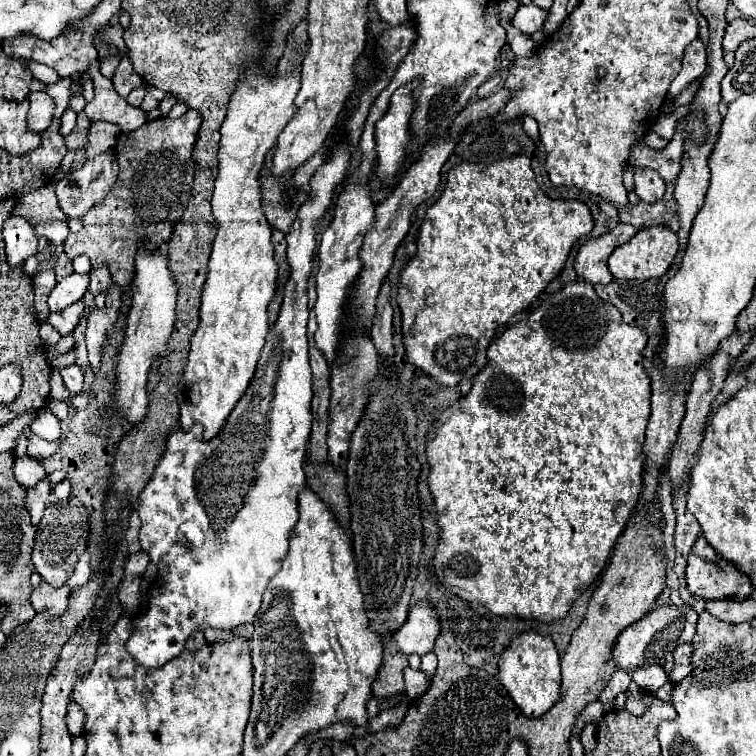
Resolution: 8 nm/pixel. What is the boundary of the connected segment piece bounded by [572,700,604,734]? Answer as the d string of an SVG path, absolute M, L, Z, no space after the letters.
M600 700L590 702L590 704L582 710L582 714L578 716L578 720L576 720L572 732L578 734L578 730L582 730L582 726L584 726L586 722L598 722L598 720L602 718L602 714L604 714L604 704L600 704Z

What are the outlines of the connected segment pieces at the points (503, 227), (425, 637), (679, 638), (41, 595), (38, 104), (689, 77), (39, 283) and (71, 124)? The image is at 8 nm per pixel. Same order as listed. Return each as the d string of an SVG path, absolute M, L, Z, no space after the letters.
M524 154L492 164L460 162L448 172L442 196L426 208L418 232L418 250L400 272L398 306L402 310L402 342L408 362L442 382L456 386L486 364L486 348L500 326L524 310L558 276L572 244L592 230L590 210L580 200L552 200L536 184L530 158Z
M420 602L410 608L408 620L392 634L400 652L424 656L432 650L436 636L440 634L440 624L430 608L430 602Z
M676 604L658 606L658 608L650 610L642 620L628 626L618 636L614 652L612 652L612 660L616 662L618 668L622 668L626 672L632 672L638 666L662 662L676 646L680 646L684 642L692 642L694 632L696 632L696 620L698 620L698 614L690 604L684 604L682 608L678 608Z
M40 582L38 588L34 588L32 596L30 596L30 604L34 606L36 612L50 612L54 618L62 616L66 612L70 600L70 586L60 586L60 588L52 588L46 582Z
M30 92L28 100L30 100L30 110L28 110L30 132L42 134L50 126L52 118L54 118L56 104L46 92Z
M694 40L682 58L682 70L680 74L672 80L670 90L668 90L668 98L676 98L688 84L692 84L694 80L700 78L702 74L702 62L706 62L706 46L700 40Z
M40 270L36 276L38 278L34 280L34 290L36 290L34 308L36 308L36 316L38 316L40 324L44 324L44 320L50 314L46 300L50 296L52 288L56 286L56 276L54 276L54 270Z
M68 108L68 110L64 112L64 116L62 116L60 132L62 132L62 136L70 136L74 128L76 128L76 112L72 112L72 110Z

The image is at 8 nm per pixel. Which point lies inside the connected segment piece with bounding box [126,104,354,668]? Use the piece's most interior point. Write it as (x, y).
(216, 517)

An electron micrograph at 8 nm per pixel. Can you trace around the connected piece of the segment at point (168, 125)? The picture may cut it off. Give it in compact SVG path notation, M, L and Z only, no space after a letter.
M188 110L178 120L156 118L138 130L122 132L118 136L114 148L120 166L118 180L108 196L82 216L82 230L66 238L64 252L68 260L86 254L94 268L106 266L110 270L112 282L120 290L132 286L134 260L140 246L144 246L146 252L164 252L174 232L174 224L178 224L186 210L196 172L192 150L198 140L200 124L200 114Z

